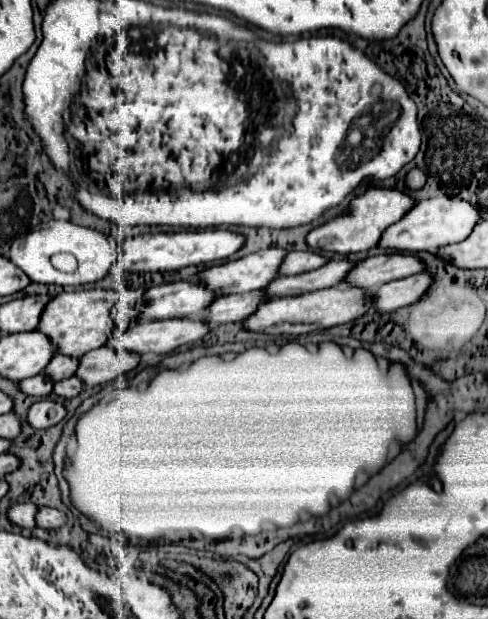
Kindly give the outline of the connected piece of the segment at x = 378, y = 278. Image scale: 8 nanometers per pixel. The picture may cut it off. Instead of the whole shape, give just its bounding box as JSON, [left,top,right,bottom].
[346,253,424,291]

